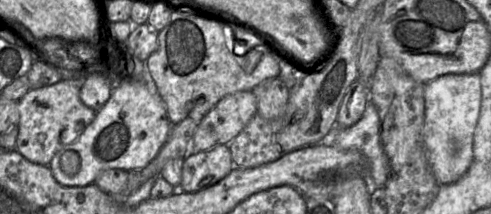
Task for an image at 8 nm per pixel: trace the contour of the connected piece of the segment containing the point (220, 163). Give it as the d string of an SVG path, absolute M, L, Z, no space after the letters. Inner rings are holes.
M218 145L206 151L185 157L182 180L177 190L194 193L212 186L226 177L234 168L228 145Z

